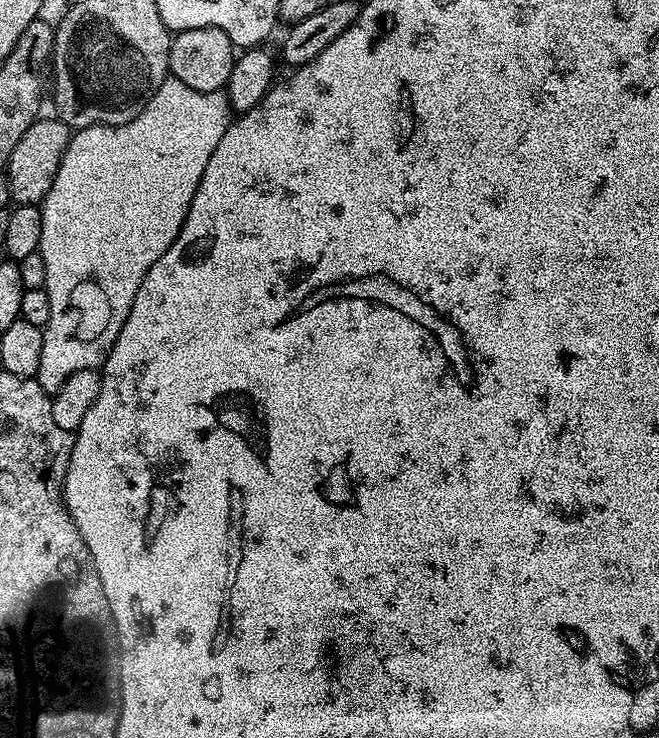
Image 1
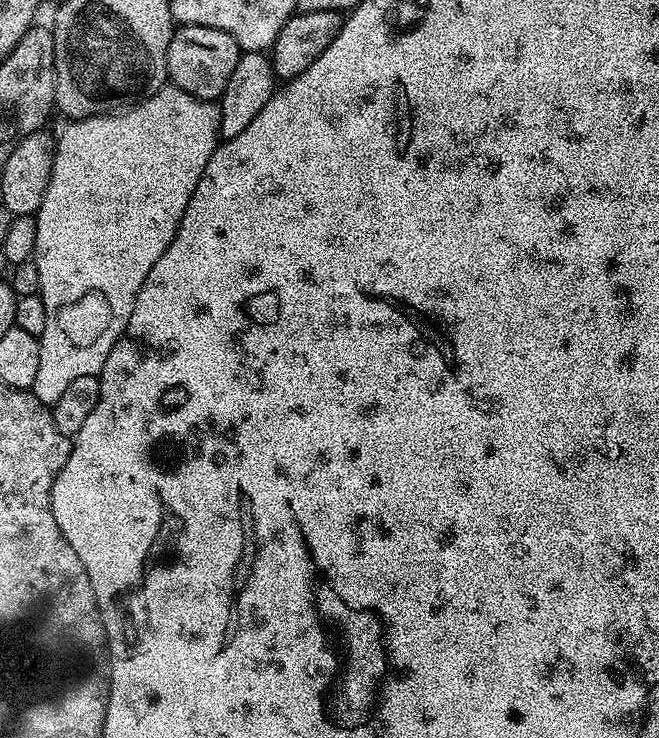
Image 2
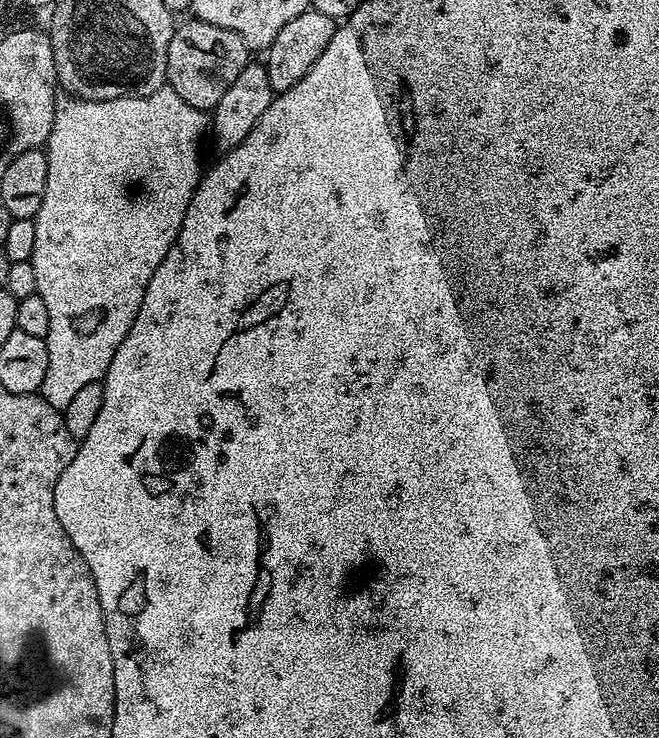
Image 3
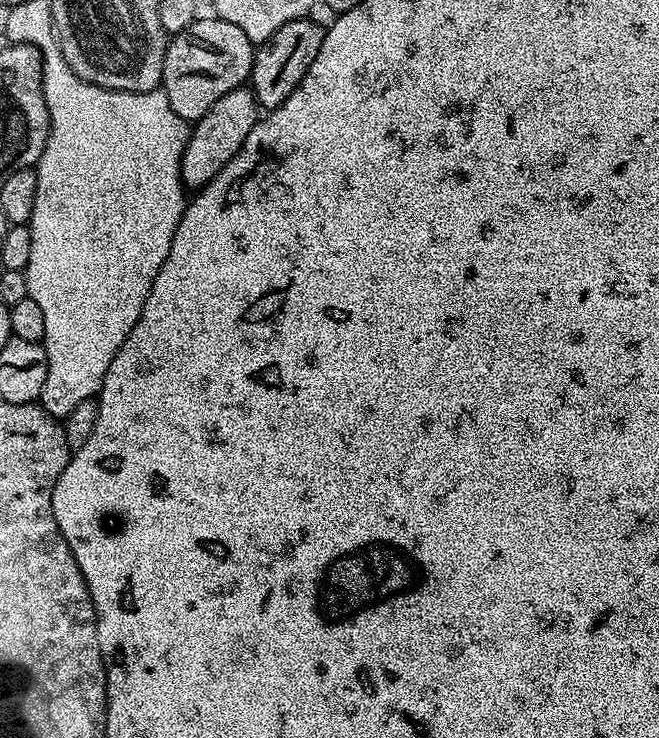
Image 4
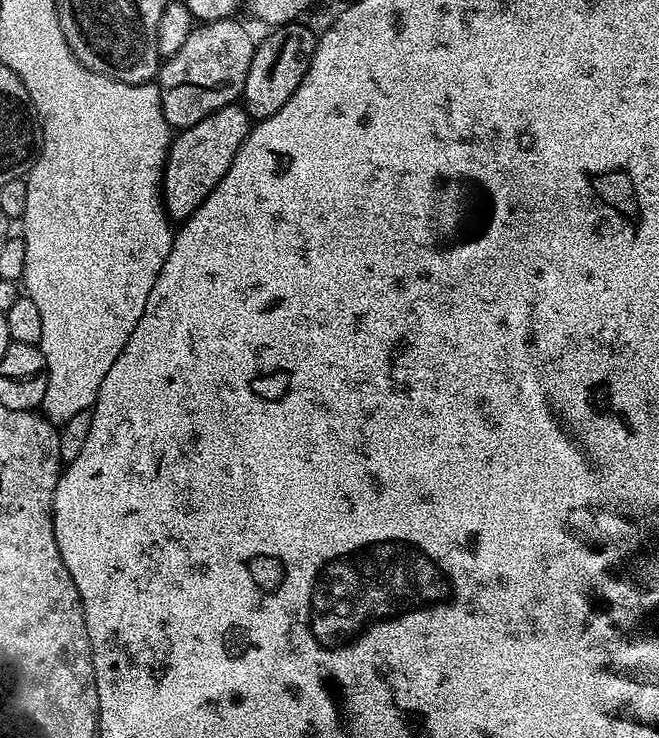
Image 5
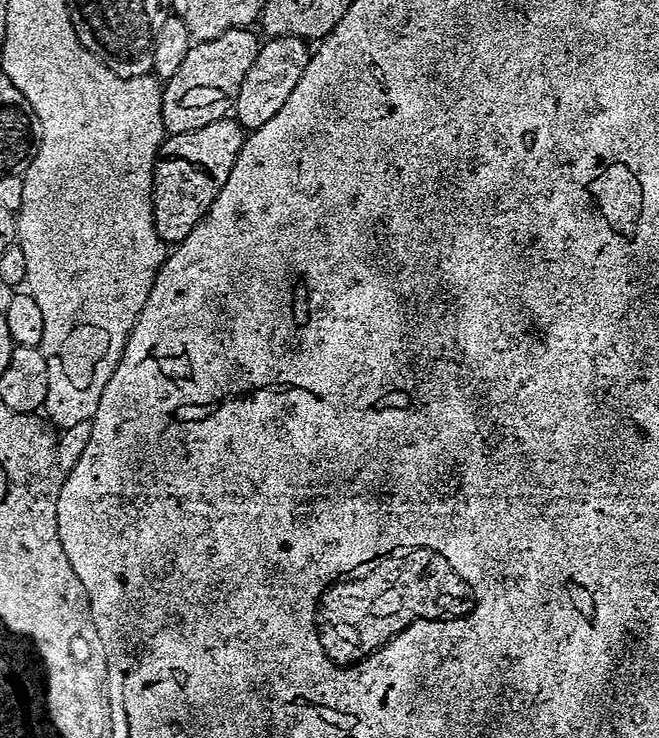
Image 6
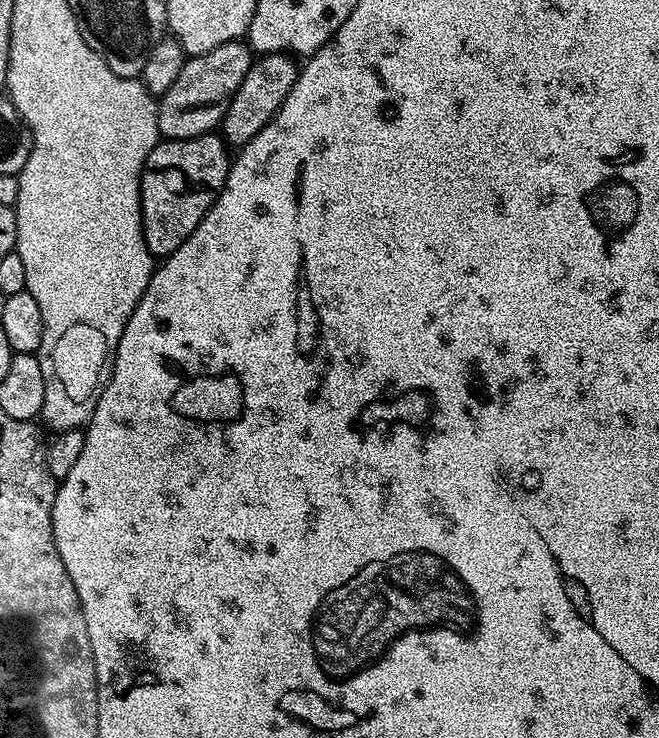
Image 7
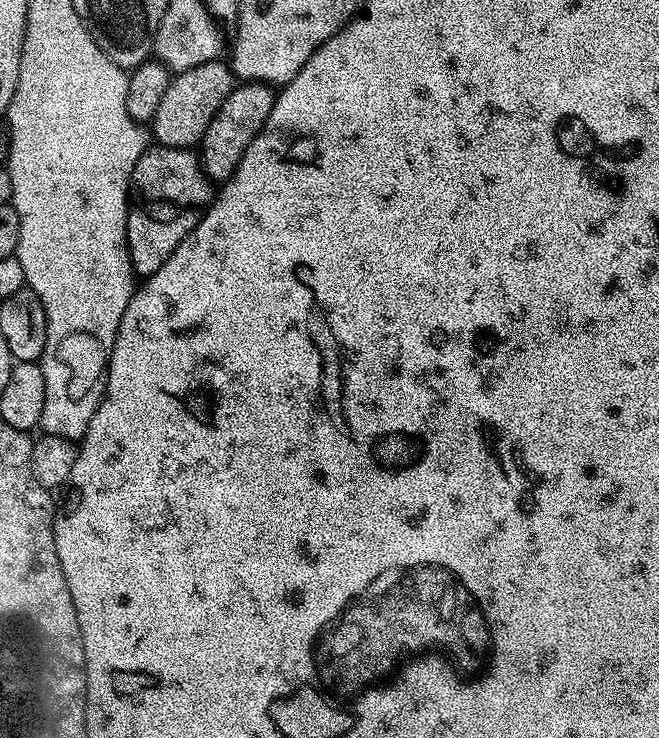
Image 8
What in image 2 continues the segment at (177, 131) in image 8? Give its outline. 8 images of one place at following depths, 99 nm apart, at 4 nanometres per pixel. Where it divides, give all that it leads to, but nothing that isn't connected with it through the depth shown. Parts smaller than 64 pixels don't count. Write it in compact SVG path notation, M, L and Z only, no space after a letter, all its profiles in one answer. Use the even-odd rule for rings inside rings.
M197 24L177 27L166 50L168 80L199 100L215 101L226 90L226 82L230 82L230 74L238 66L241 51L233 36L217 28Z

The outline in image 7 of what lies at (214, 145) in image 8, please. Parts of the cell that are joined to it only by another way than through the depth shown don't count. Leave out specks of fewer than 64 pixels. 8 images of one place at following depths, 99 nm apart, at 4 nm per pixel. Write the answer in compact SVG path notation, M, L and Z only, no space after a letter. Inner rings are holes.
M270 52L253 59L246 78L242 78L242 86L238 86L232 101L228 103L222 121L222 135L229 145L248 144L271 122L296 81L298 64L295 62L297 63L291 55L278 52Z

